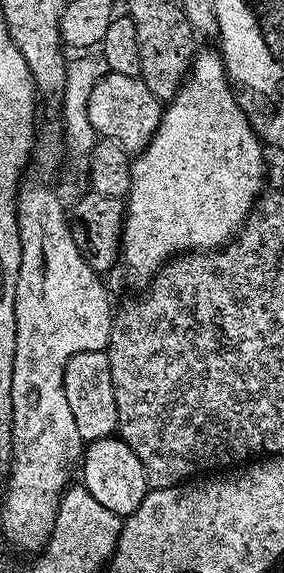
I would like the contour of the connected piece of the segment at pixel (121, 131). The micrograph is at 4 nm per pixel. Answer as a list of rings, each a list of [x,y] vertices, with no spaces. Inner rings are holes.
[[[105,72],[94,83],[88,99],[88,118],[93,134],[99,135],[103,140],[118,143],[129,155],[142,153],[156,133],[158,124],[157,114],[148,113],[144,117],[144,97],[146,98],[146,90],[140,76]]]

